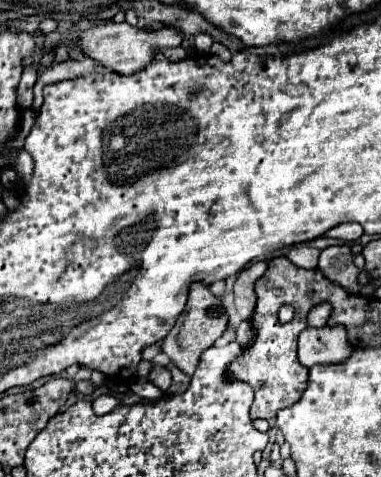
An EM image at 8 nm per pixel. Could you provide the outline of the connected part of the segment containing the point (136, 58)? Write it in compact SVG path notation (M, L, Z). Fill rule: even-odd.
M104 22L104 24L98 24L98 26L94 26L94 28L90 28L82 34L82 50L90 58L100 62L102 66L106 66L114 72L120 72L124 76L130 76L130 74L140 72L142 68L146 68L146 64L150 64L152 60L156 60L156 54L160 50L180 46L182 38L184 38L184 34L178 32L176 28L142 30L138 26L130 26L128 22L122 22L122 24Z

